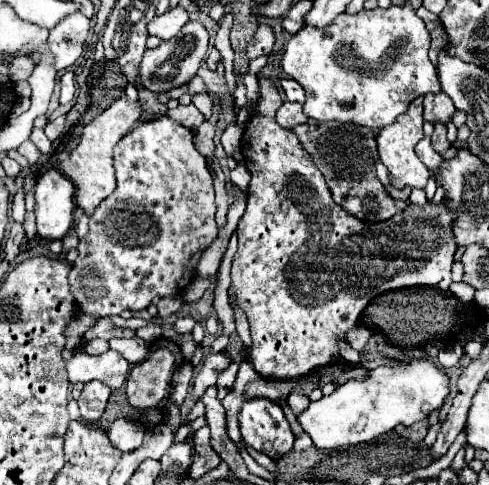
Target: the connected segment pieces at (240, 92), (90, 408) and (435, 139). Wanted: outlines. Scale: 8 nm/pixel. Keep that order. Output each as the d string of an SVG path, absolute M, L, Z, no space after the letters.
M238 74L237 75L237 87L235 90L234 98L235 103L238 108L244 108L247 97L246 97L246 87L244 84L244 75Z
M92 380L84 386L80 398L78 398L78 404L80 404L80 412L82 412L82 418L88 420L88 422L94 422L98 420L102 414L104 414L104 408L106 408L106 402L110 398L110 388L98 380Z
M436 124L434 128L434 134L432 134L432 148L438 152L438 154L444 154L452 144L446 140L446 126L444 124Z

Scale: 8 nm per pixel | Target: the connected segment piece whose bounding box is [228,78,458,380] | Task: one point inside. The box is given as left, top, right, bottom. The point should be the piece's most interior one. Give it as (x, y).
(302, 285)

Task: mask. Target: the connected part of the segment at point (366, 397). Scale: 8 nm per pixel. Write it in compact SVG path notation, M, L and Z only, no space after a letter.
M410 360L400 368L380 366L370 370L368 378L348 380L338 386L330 396L322 396L298 416L300 426L312 436L316 448L338 448L358 442L370 442L372 438L392 430L398 424L410 426L432 410L442 406L448 396L448 378L428 360Z

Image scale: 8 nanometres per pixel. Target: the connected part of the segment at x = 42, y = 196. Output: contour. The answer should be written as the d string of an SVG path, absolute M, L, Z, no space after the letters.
M50 166L36 182L36 224L38 236L64 238L74 224L74 184Z

